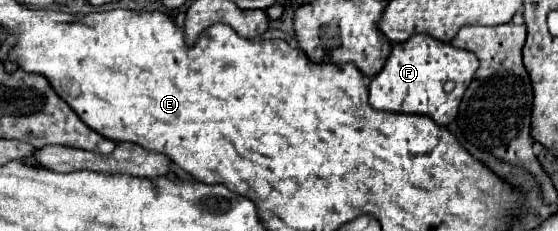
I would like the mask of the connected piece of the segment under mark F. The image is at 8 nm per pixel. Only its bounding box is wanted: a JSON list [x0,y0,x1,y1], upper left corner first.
[370,34,478,126]

